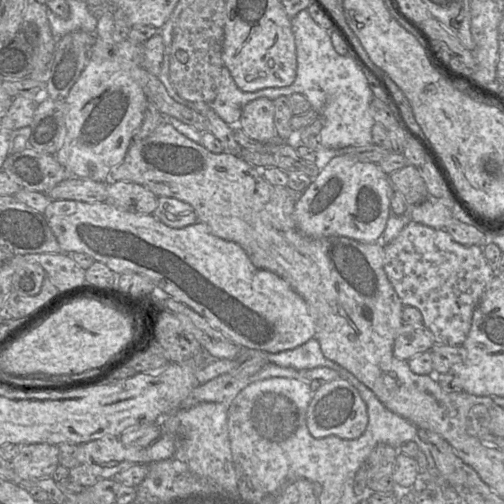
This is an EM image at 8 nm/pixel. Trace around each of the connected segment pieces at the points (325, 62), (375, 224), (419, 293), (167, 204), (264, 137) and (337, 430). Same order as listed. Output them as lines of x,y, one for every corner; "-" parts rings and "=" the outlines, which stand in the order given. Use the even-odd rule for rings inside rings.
303,10
291,20
292,31
295,38
297,55
296,78
289,86
288,96
301,94
310,102
313,110
319,113
323,120
323,129
319,135
321,146
328,150
341,150
349,146
368,145
372,142
372,128
376,123
370,104
374,98
368,79
364,73
364,66
355,56
343,56
336,52
331,36
320,27
310,16
307,10
=
337,155
320,170
296,202
294,220
298,229
311,238
343,236
364,243
373,243
380,241
390,214
388,175
376,163
362,162
351,155
=
409,221
397,237
391,243
384,246
384,271
404,306
417,308
422,314
423,325
433,333
437,343
449,346
462,346
464,343
471,327
473,313
497,272
488,264
482,247
459,244
453,240
451,235
445,229
434,229
413,221
=
158,197
153,215
166,226
177,229
198,221
197,214
190,204
171,197
=
259,98
248,103
242,111
238,128
249,138
261,143
276,140
273,101
=
336,379
314,391
306,414
307,427
315,438
337,436
345,440
359,438
368,424
367,406
359,391
346,379

